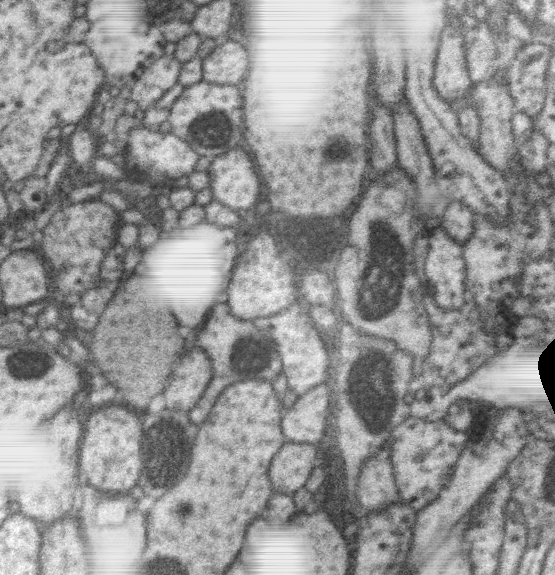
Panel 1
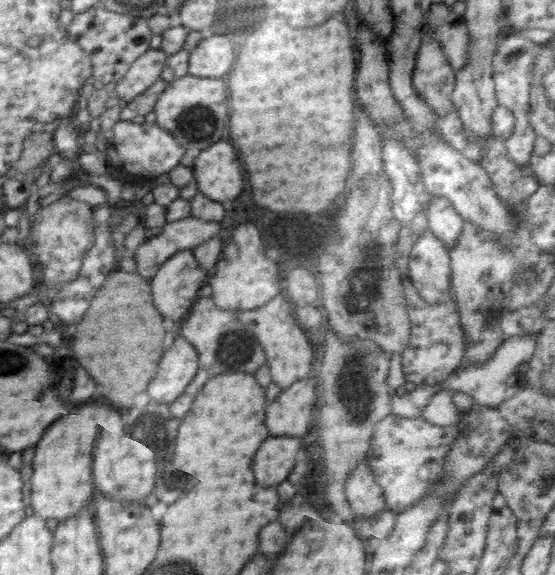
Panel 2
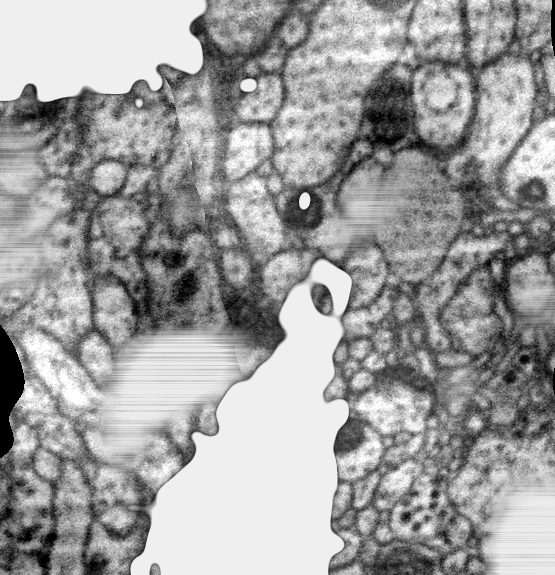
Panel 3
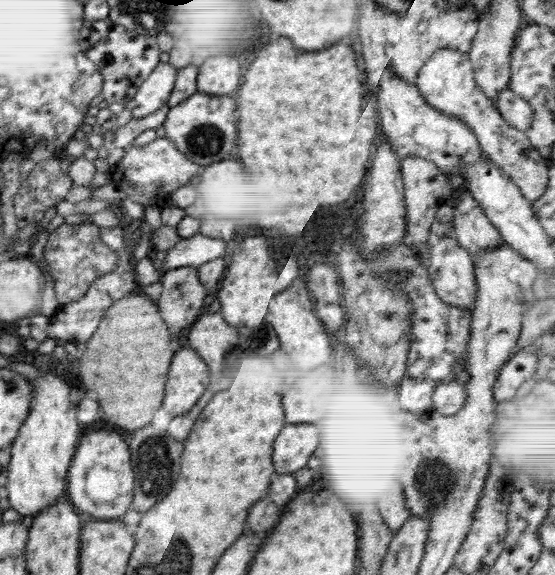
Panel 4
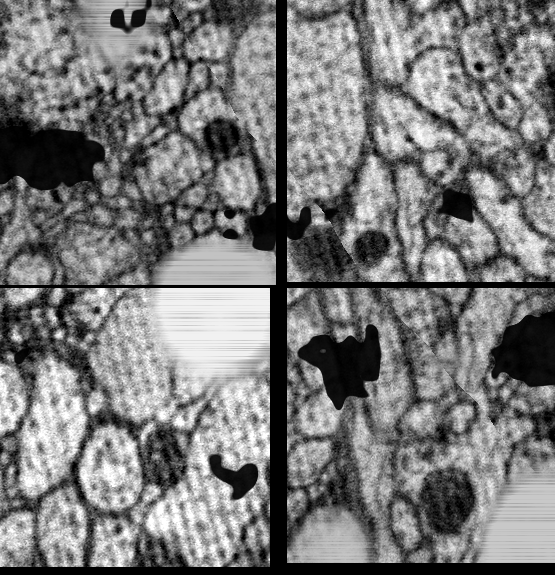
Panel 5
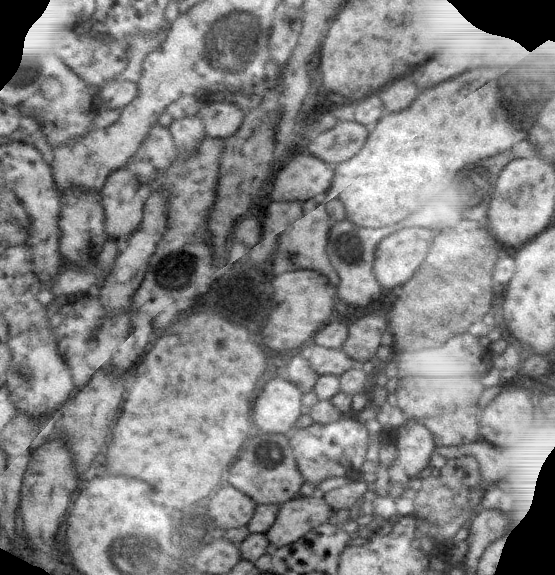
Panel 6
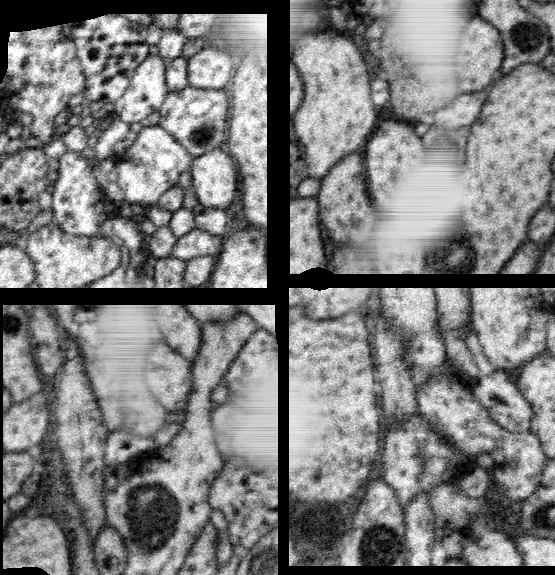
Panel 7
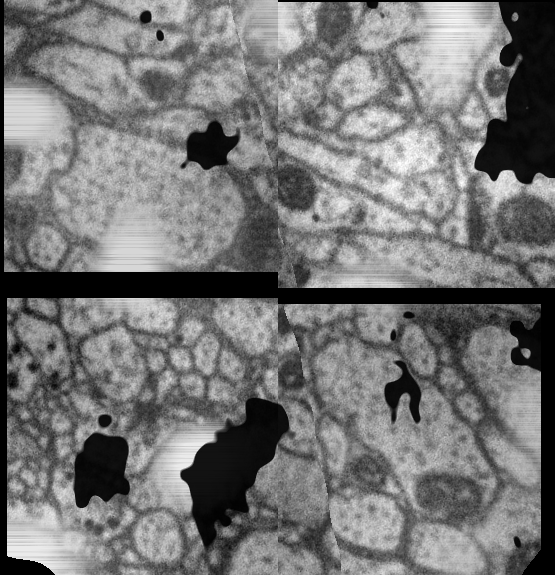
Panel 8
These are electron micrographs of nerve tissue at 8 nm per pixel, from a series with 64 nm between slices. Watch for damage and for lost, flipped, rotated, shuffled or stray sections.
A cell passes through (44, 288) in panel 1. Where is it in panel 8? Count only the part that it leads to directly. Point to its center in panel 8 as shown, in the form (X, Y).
(157, 535)

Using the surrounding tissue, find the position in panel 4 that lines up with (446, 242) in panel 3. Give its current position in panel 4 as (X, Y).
(100, 333)

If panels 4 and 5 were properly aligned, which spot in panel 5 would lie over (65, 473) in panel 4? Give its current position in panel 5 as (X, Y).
(74, 464)

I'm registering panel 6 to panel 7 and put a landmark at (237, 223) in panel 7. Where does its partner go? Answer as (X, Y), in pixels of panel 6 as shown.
(279, 360)

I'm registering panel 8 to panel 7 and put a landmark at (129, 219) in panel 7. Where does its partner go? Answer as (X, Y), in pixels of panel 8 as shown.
(158, 406)

